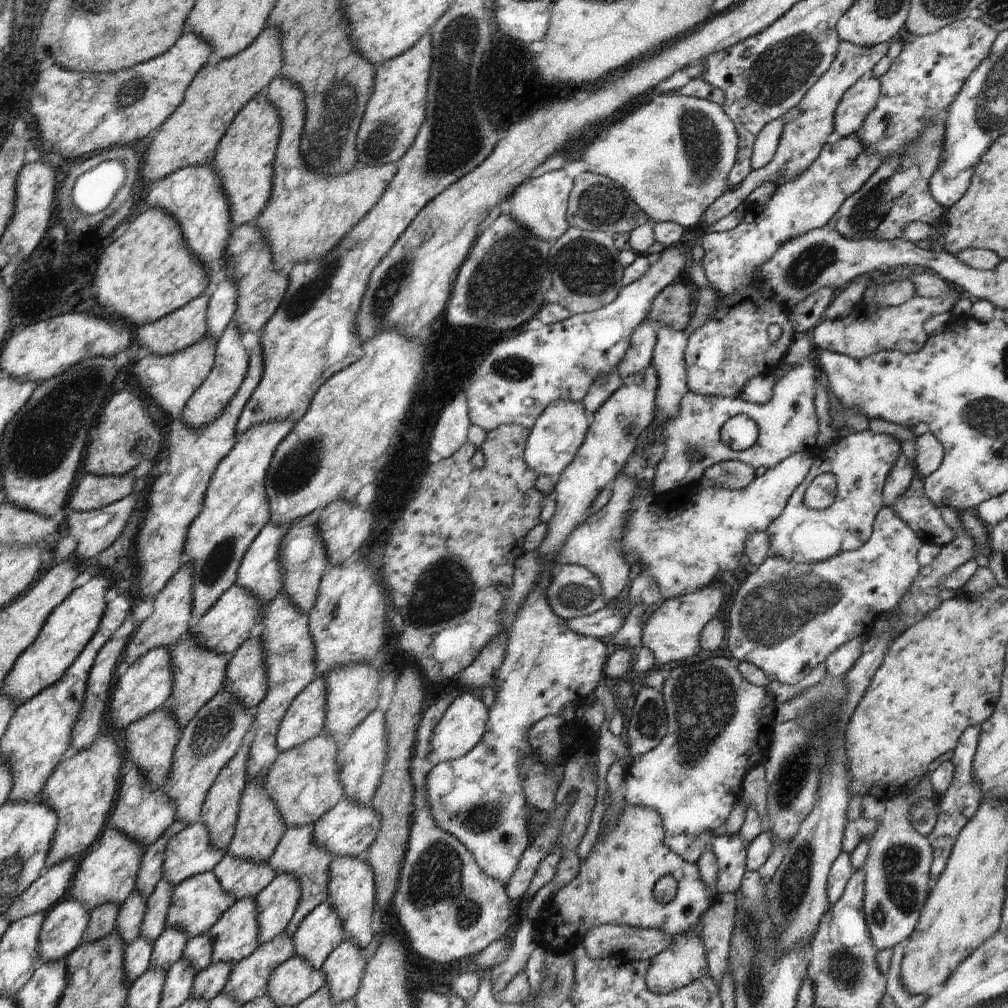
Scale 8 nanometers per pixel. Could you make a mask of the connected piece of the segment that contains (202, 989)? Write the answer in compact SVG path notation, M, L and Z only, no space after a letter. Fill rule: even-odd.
M228 961L212 962L196 975L190 997L212 1001L223 992L226 982L231 978L232 968L233 964Z

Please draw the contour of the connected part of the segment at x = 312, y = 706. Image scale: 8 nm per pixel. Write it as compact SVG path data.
M320 675L295 697L277 733L277 750L288 751L315 738L325 729L326 676Z

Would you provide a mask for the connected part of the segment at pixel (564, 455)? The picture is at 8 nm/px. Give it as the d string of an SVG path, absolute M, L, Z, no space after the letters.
M559 401L549 405L529 431L524 461L536 477L560 475L576 457L588 431L588 418L580 403Z

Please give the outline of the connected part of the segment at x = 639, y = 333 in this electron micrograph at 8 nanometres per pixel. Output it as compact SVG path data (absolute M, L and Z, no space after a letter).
M642 324L630 338L630 347L622 358L617 372L622 382L633 374L644 372L652 366L653 349L657 334L647 325Z

